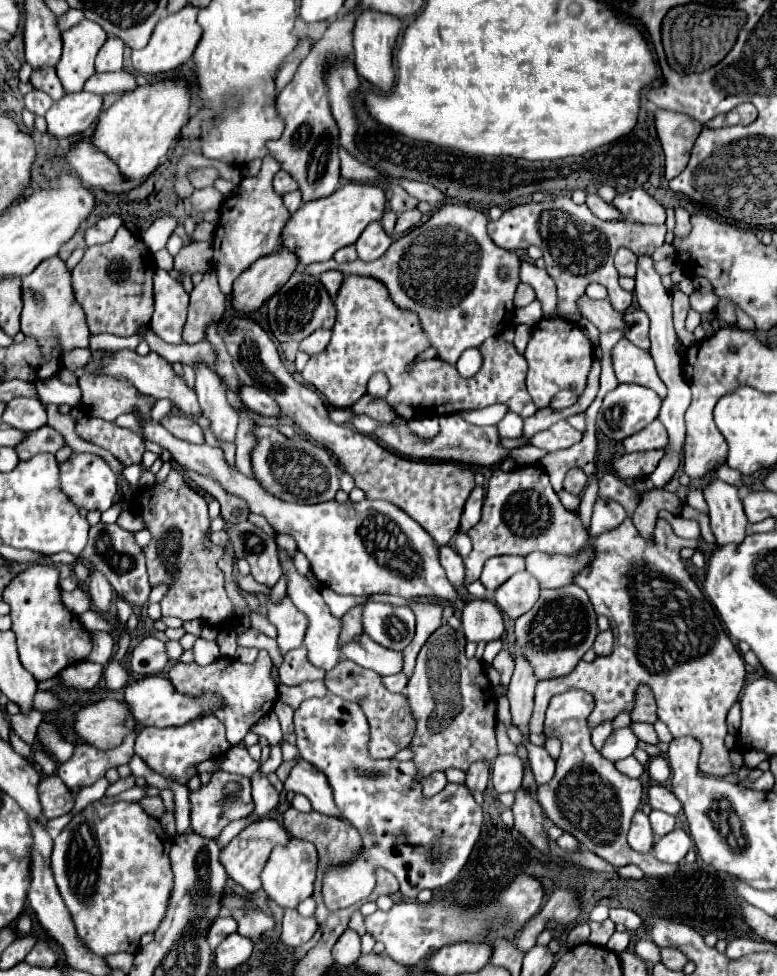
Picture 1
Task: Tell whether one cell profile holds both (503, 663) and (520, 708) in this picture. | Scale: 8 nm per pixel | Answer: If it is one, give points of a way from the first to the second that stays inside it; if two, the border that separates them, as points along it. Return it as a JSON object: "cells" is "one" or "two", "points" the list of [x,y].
{"cells":"two","points":[[506,689],[508,688],[509,682],[511,682],[511,678],[513,678],[513,674],[515,671],[516,664],[514,661],[514,654]]}

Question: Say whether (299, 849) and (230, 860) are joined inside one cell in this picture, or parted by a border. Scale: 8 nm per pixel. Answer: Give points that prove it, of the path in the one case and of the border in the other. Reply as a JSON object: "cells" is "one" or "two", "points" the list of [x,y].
{"cells":"two","points":[[262,888],[261,874],[265,869],[268,857],[271,855],[273,848],[284,846],[285,844],[287,844],[290,836]]}

